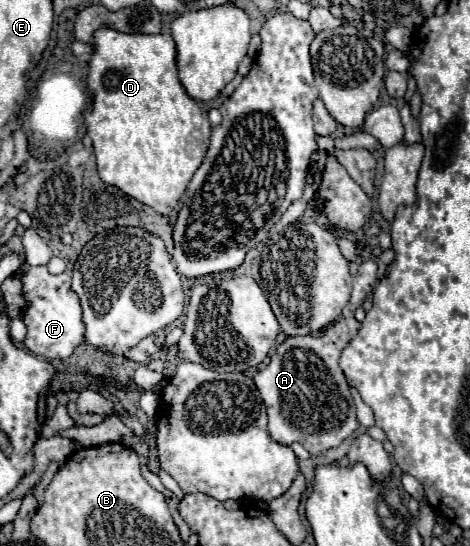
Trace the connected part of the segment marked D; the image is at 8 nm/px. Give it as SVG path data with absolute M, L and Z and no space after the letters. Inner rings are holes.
M104 26L104 28L98 28L94 32L94 44L92 44L92 48L94 50L90 54L90 62L88 62L90 70L88 70L88 78L86 78L88 90L92 94L92 110L86 114L86 130L88 130L88 136L92 138L92 144L94 144L94 154L96 154L96 162L98 162L98 174L100 174L100 178L106 184L116 186L126 196L136 198L138 202L154 208L160 214L168 214L182 200L182 196L186 192L186 186L188 186L188 180L192 180L192 172L196 172L196 168L200 168L200 164L202 164L202 160L206 156L206 150L208 150L210 132L212 132L206 110L200 106L200 102L196 102L194 98L190 98L186 94L186 90L182 88L182 84L178 80L176 44L174 44L172 36L168 36L168 34L124 34L124 32L118 32L118 30L112 30L112 28Z

